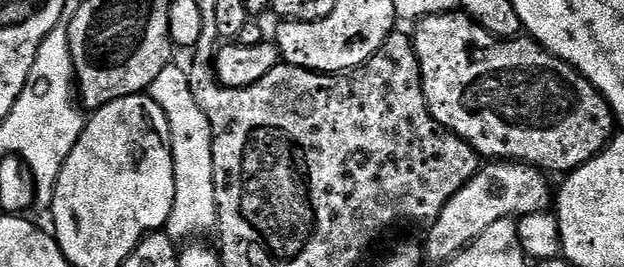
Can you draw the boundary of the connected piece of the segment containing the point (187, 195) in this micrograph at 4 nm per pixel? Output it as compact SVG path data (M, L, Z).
M171 63L160 71L156 83L148 90L149 96L164 111L170 124L170 150L174 153L174 182L176 195L172 215L166 220L165 232L175 239L190 237L193 233L215 232L218 223L216 207L216 183L212 167L212 143L214 136L210 130L208 119L200 107L196 107L196 99L192 99L190 75L185 68Z

